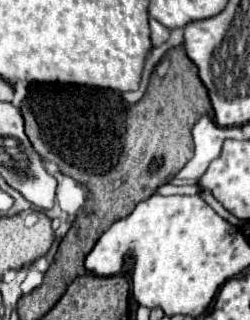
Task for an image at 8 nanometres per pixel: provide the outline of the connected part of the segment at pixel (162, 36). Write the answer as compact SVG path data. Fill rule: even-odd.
M150 18L150 40L152 40L152 46L160 46L168 40L170 36L170 30L166 26L162 26L160 22L156 22L154 18Z

